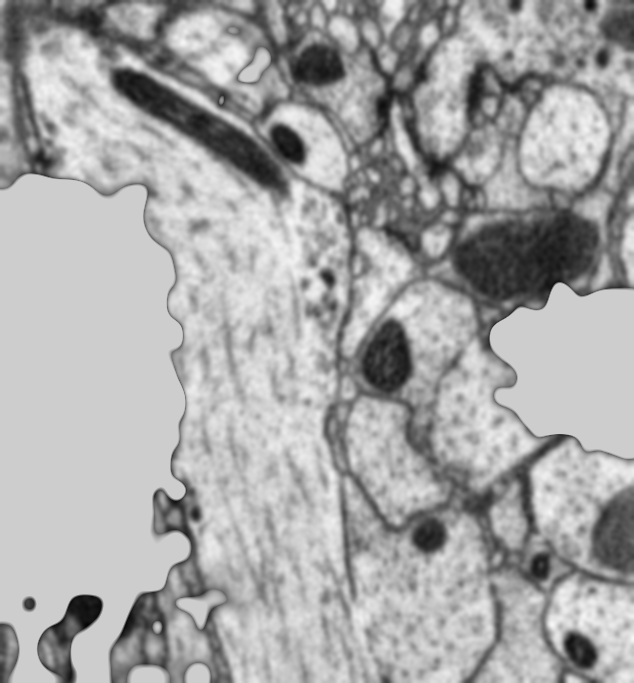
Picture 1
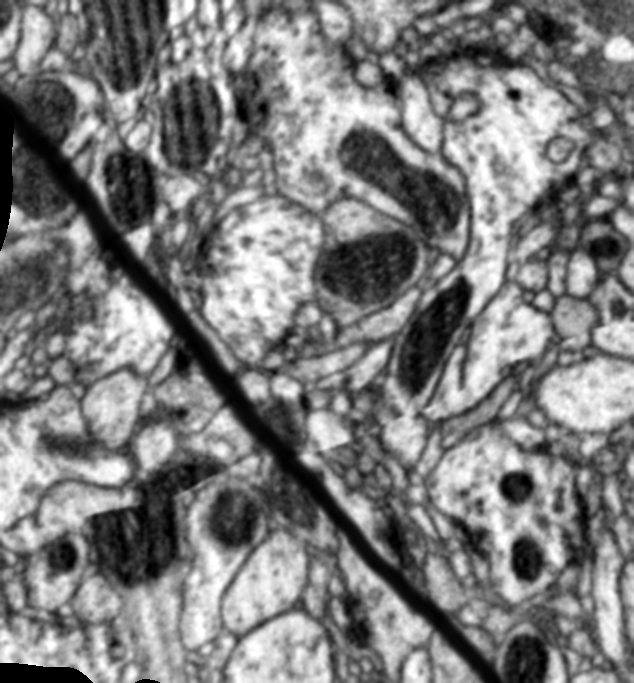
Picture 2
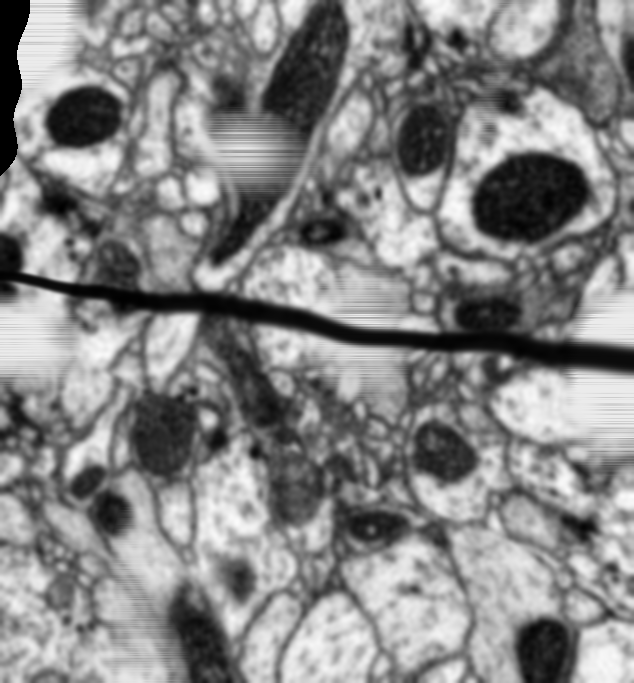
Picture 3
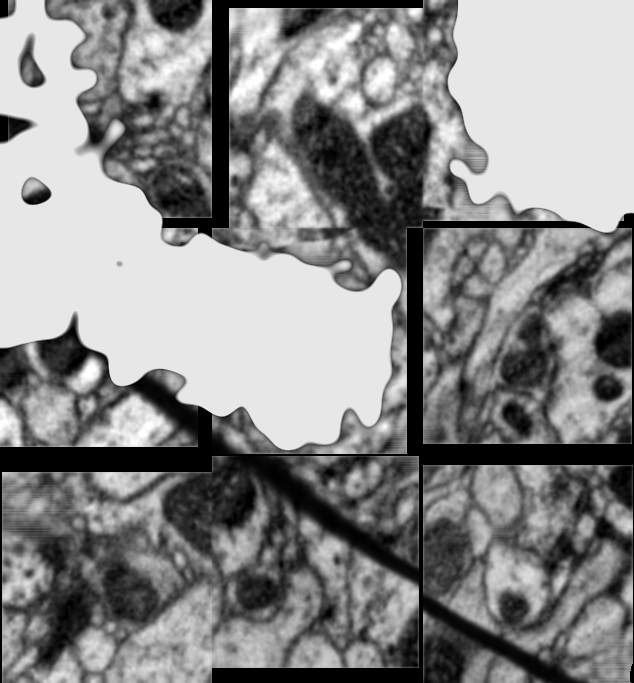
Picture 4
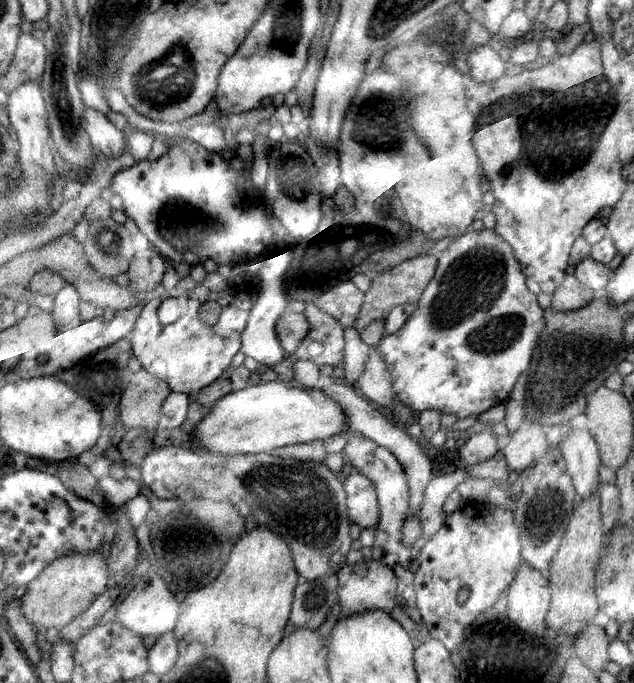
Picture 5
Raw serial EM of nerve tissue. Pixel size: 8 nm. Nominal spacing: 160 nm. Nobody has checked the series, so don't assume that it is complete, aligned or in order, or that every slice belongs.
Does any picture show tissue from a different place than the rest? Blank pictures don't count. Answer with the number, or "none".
1

